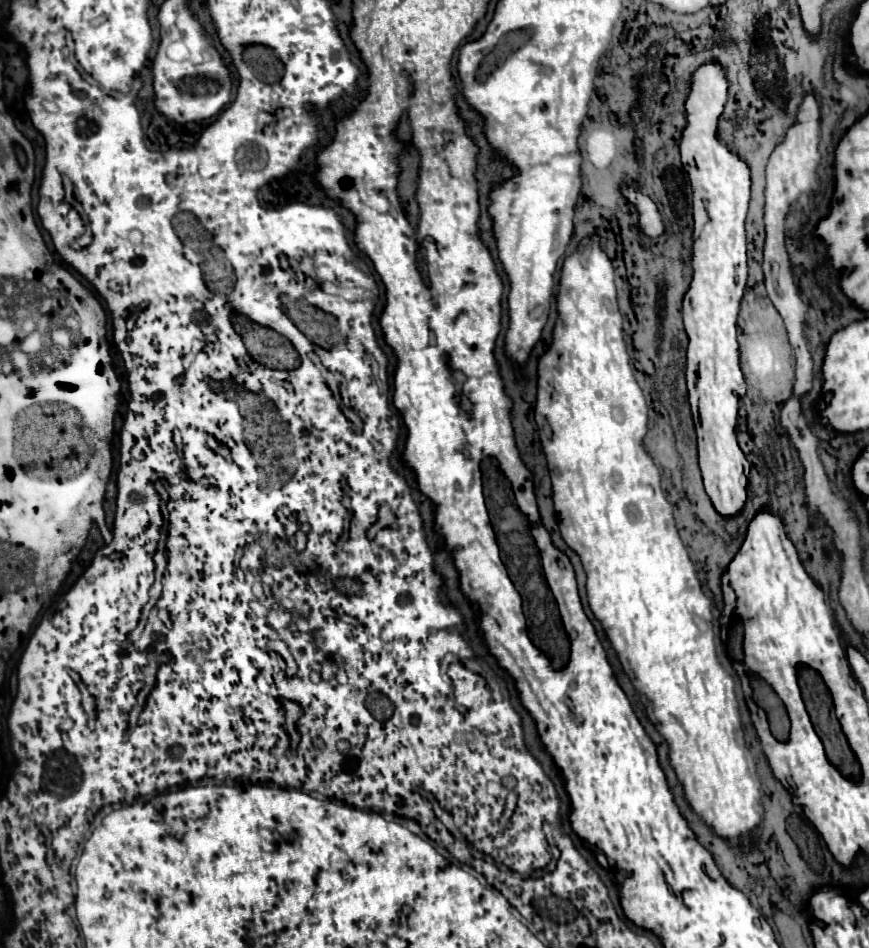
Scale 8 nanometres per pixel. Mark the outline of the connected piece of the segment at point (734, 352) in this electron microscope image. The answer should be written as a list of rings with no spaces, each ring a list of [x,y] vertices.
[[[712,60],[696,68],[690,80],[690,94],[686,98],[686,128],[680,138],[680,154],[684,170],[688,172],[692,184],[692,212],[694,212],[694,244],[692,244],[692,282],[684,296],[684,328],[688,334],[688,362],[686,362],[686,380],[688,380],[688,400],[694,416],[694,426],[698,434],[698,456],[700,470],[704,478],[706,494],[712,500],[714,510],[724,518],[740,516],[748,500],[748,480],[752,464],[744,456],[738,444],[738,408],[740,400],[746,396],[746,380],[740,368],[740,350],[738,350],[738,312],[742,296],[746,292],[746,212],[750,202],[750,166],[738,156],[720,136],[718,122],[726,106],[730,90],[730,80],[726,78],[726,68]]]

